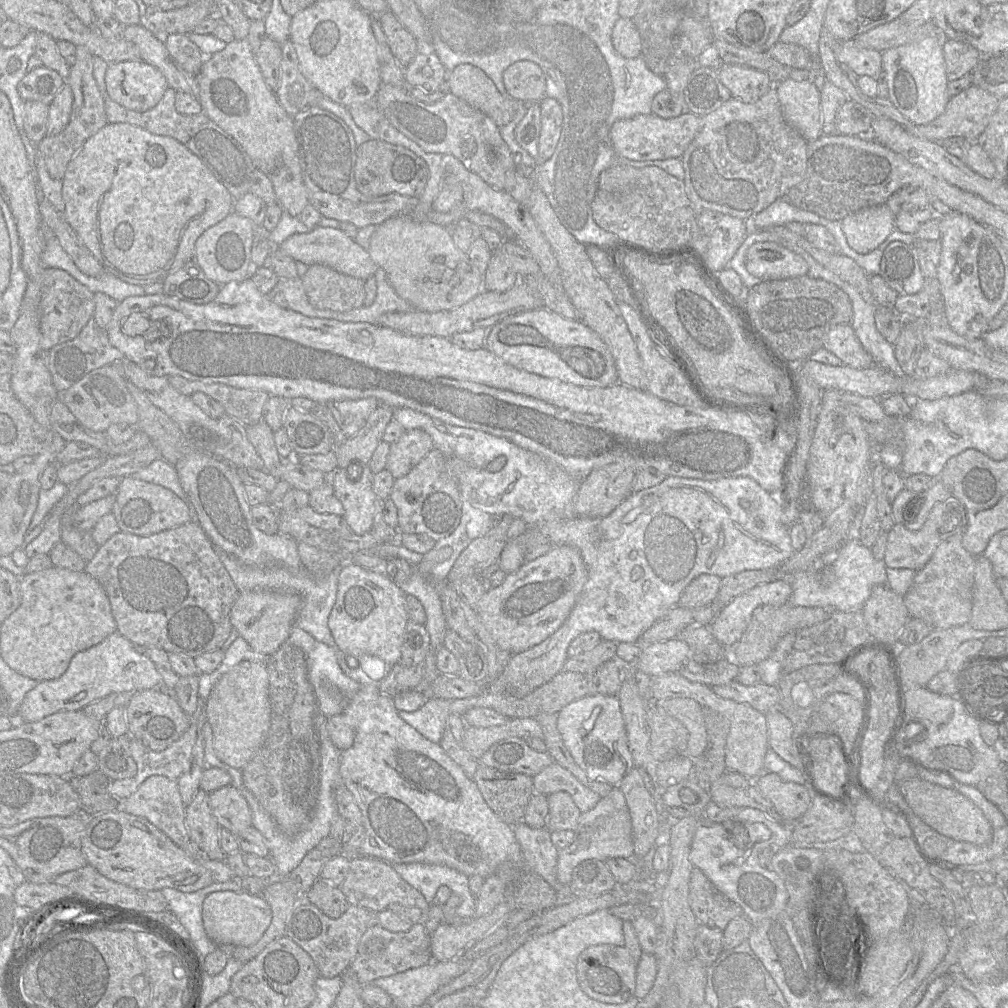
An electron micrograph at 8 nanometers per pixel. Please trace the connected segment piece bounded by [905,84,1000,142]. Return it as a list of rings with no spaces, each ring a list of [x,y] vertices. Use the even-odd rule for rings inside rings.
[[[976,85],[968,88],[949,99],[944,112],[928,124],[915,125],[911,129],[905,129],[910,135],[934,142],[941,142],[952,137],[962,137],[975,142],[985,130],[1000,100],[994,95]]]

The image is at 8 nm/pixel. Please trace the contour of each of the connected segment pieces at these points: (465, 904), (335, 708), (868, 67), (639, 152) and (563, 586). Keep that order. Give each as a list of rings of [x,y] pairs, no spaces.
[[[425,863],[390,865],[403,880],[418,890],[430,905],[433,904],[438,888],[445,885],[461,898],[461,904],[456,910],[457,917],[464,921],[476,918],[476,897],[470,891],[467,875],[443,865]]]
[[[296,625],[291,628],[290,635],[285,643],[301,648],[306,655],[308,680],[316,697],[317,713],[322,714],[326,718],[343,714],[359,691],[360,685],[342,671],[337,660],[338,649],[316,640]]]
[[[854,39],[838,43],[838,59],[858,76],[870,76],[876,81],[882,76],[882,52],[859,47]]]
[[[685,111],[673,118],[640,114],[616,121],[610,129],[610,142],[617,156],[633,161],[665,160],[683,155],[701,129],[702,116]]]
[[[554,546],[546,555],[525,562],[517,571],[506,575],[500,586],[486,590],[475,611],[502,650],[510,654],[521,653],[542,643],[559,629],[575,606],[587,578],[586,565],[576,547]]]

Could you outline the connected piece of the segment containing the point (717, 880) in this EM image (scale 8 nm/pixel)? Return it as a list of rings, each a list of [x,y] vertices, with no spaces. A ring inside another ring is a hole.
[[[712,802],[707,806],[695,831],[690,861],[730,900],[738,904],[744,915],[756,923],[788,910],[788,891],[780,876],[760,865],[758,856],[767,847],[790,846],[791,827],[770,819],[760,810],[748,807],[720,809]]]

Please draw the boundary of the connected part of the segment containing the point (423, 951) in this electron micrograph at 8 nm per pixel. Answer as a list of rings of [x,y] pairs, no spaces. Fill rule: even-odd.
[[[423,922],[416,923],[406,932],[390,932],[372,923],[362,935],[357,953],[348,970],[354,973],[362,985],[372,984],[379,978],[392,976],[410,969],[422,967],[431,961],[431,935]]]

